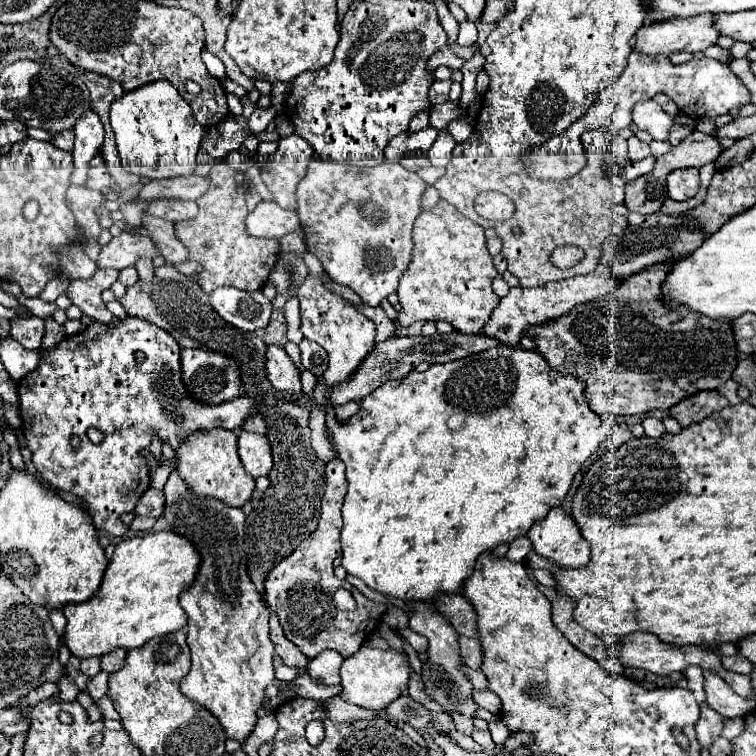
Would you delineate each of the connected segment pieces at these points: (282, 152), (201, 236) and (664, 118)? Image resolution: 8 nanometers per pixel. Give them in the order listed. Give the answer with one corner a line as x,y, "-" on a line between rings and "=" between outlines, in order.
296,134
278,142
278,150
272,154
266,166
262,166
262,180
278,206
292,210
296,208
294,190
296,184
304,178
312,156
312,146
=
216,162
208,174
210,190
198,200
200,212
188,222
176,224
176,236
190,250
190,260
198,260
204,270
196,274
200,288
212,292
220,286
236,286
240,290
260,290
268,280
268,272
274,268
278,258
276,238
256,238
246,230
246,180
244,172
232,170
226,162
=
648,100
648,102
638,102
634,106
632,120
640,130
648,132
652,140
666,142
670,136
674,118
668,112
664,112
654,100

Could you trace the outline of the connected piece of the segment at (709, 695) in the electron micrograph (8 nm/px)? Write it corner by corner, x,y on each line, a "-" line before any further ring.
704,672
704,680
706,680
706,684
704,684
706,702
716,712
720,712
724,718
738,718
754,708
752,702
748,702
746,698
742,698
734,690
730,690
730,686
718,674

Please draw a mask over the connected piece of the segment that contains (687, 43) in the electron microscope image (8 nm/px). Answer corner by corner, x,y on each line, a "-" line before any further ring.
698,14
692,18
670,18
666,22
652,22
642,26
634,36
634,50
650,58
672,56
674,52
704,52
710,44
716,44
718,34
712,26
712,14

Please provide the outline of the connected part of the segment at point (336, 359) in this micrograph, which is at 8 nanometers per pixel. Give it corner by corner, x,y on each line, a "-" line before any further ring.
308,276
302,286
298,288
298,300
300,300
300,318
302,318
302,334
308,340
318,342
330,360
328,370
324,372
324,382
328,388
334,388
342,382
346,382
364,362
364,358
374,350
374,322
368,320
364,314
360,314
350,302
342,300
340,296
328,292
318,278

